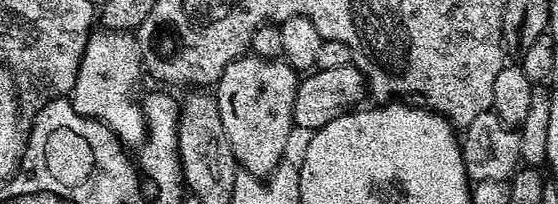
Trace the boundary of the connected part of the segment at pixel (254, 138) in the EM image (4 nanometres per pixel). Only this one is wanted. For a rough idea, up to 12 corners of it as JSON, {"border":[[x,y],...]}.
{"border":[[246,55],[217,80],[238,166],[268,178],[295,133],[298,70]]}

